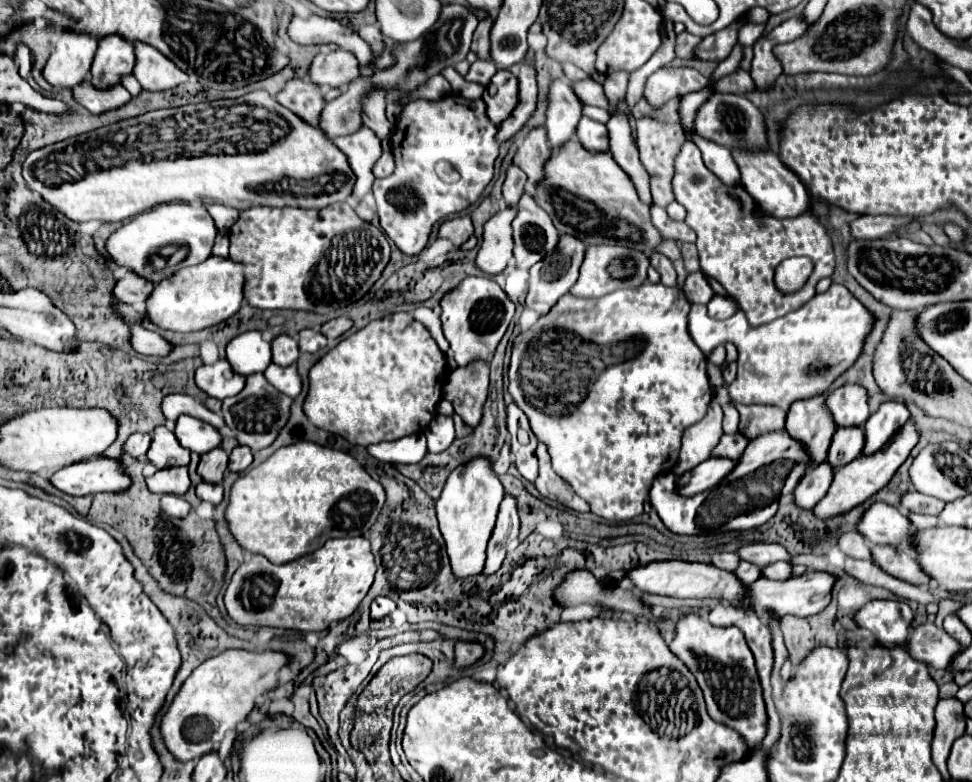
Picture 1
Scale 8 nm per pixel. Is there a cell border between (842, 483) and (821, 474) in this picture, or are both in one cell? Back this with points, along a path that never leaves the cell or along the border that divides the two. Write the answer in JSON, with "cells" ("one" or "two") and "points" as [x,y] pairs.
{"cells":"two","points":[[812,510],[820,502],[820,499],[823,499],[826,496],[826,493],[828,492],[830,485],[832,484],[835,468]]}

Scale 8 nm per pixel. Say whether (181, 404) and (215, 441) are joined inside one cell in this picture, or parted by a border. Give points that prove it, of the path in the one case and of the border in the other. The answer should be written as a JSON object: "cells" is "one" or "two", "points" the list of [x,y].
{"cells":"two","points":[[172,426],[180,415],[189,415],[190,417],[200,419],[200,421],[205,421],[220,430]]}

